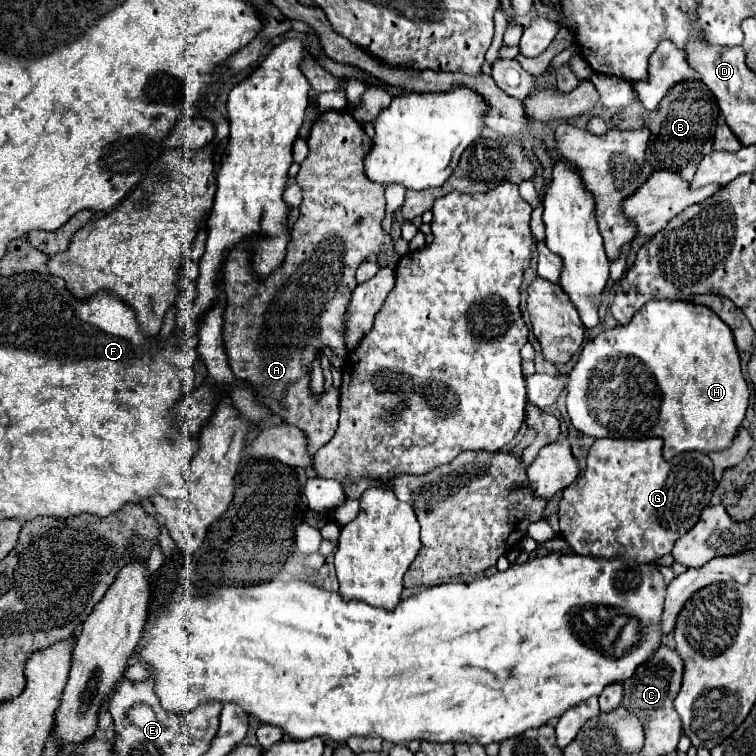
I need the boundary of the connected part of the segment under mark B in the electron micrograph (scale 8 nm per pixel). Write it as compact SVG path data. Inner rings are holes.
M688 80L676 84L660 106L654 112L648 112L640 102L634 102L620 110L614 120L618 128L648 128L652 132L648 148L646 148L646 162L654 170L672 170L678 172L682 166L688 162L698 162L704 154L712 152L712 134L718 118L718 104L710 90L698 82L698 80Z

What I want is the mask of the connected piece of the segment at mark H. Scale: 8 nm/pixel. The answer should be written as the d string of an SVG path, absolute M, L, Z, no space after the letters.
M652 300L652 302L644 304L642 310L636 312L628 324L608 328L602 334L598 334L594 340L590 340L582 348L578 362L566 376L562 376L562 380L564 380L564 388L568 390L568 394L566 394L568 416L576 430L580 430L582 434L592 436L592 438L652 438L652 436L658 436L664 440L664 458L666 460L670 460L672 456L676 456L680 452L698 450L698 452L708 454L708 452L724 450L726 446L730 446L732 438L738 434L738 428L742 426L742 420L748 410L748 398L750 398L748 384L740 372L740 358L738 358L732 330L710 308L696 306L690 302L676 302L676 300Z

